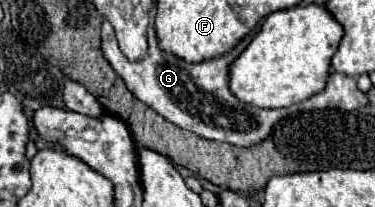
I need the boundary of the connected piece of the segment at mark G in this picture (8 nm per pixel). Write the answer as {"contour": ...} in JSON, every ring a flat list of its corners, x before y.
{"contour":[[104,20,102,22,102,52,104,52,104,58,110,62,110,66,114,68,114,72,124,80,126,88,140,102,144,102,146,106,154,108,160,116,164,116,168,122,172,122,172,124,176,124,176,126,180,126,180,128,184,128,196,136,202,136,206,140,228,142,234,146,252,146,252,144,262,142,270,134,274,122,278,122,282,116,286,116,284,114,286,108,262,110,262,108,240,102,228,90,226,68,230,66,230,60,234,60,234,56,238,56,240,52,246,49,252,38,259,32,261,25,262,22,247,34,234,50,226,52,224,56,204,60,198,64,190,64,186,60,180,60,180,58,164,52,158,46,153,20,147,31,148,54,146,54,146,58,142,58,138,62,130,62,120,52,112,26]]}

